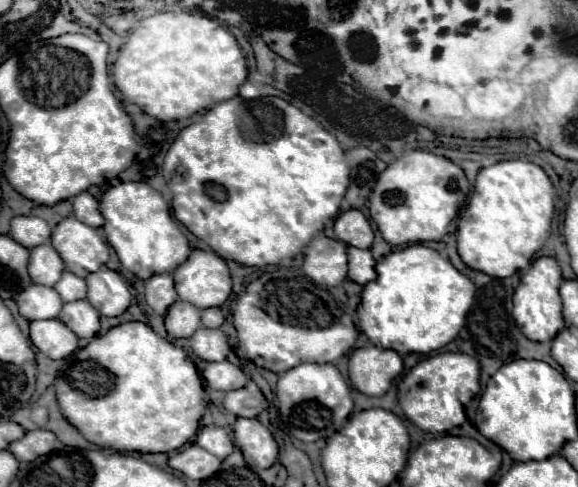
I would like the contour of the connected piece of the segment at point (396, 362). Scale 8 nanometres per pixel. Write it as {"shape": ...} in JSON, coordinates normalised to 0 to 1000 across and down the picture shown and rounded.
{"shape":[[[635,710],[618,715],[604,735],[604,780],[635,813],[663,813],[694,764],[697,739],[683,719]]]}

